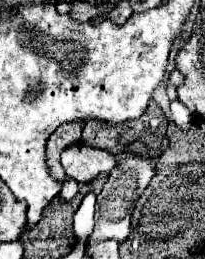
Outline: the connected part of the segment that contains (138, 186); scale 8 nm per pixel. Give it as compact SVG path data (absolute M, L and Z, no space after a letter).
M143 158L131 160L129 166L115 166L111 170L109 180L105 182L101 194L97 196L95 228L89 236L89 240L109 240L109 238L113 238L117 242L123 242L125 236L131 234L131 216L133 216L133 210L135 210L135 202L145 192L147 184L155 176L155 172L157 172L155 162L151 160L151 164L147 164L147 160L143 162Z

